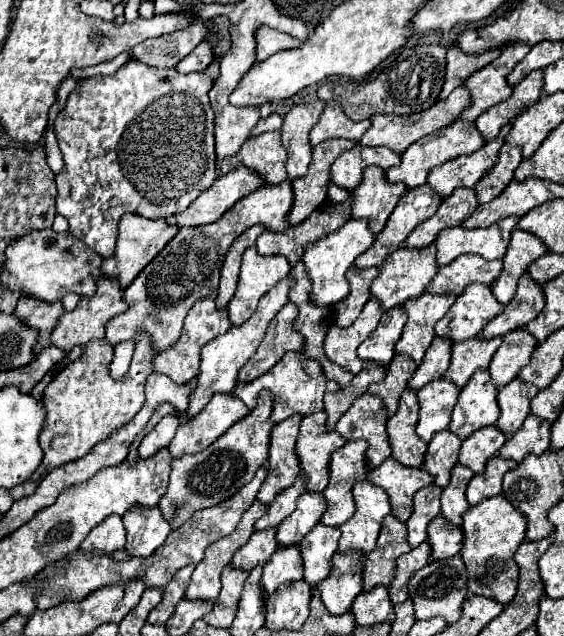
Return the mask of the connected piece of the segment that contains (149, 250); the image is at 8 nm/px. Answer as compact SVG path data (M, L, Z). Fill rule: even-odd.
M130 213L124 215L118 225L118 243L116 243L114 257L102 261L102 267L100 267L102 275L110 279L112 277L118 279L120 289L126 289L136 279L136 275L156 257L156 253L160 253L160 249L168 243L168 239L172 239L178 233L178 229L180 227L172 227L166 221L152 221Z

